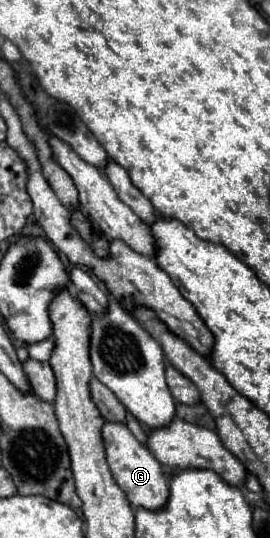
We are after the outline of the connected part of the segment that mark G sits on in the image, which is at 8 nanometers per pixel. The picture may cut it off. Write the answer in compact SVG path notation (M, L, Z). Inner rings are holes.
M105 420L101 434L103 434L109 470L115 478L115 482L119 484L119 488L125 492L129 504L133 508L137 508L137 506L161 508L161 504L165 504L165 474L163 474L161 464L153 458L153 454L121 422Z

